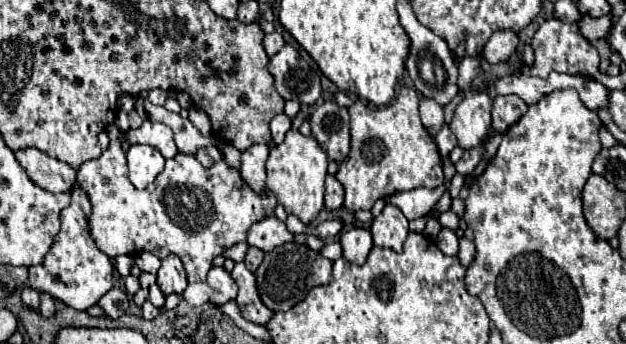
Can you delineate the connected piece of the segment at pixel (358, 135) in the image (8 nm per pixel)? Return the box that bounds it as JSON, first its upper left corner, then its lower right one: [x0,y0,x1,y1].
[336,86,444,210]

